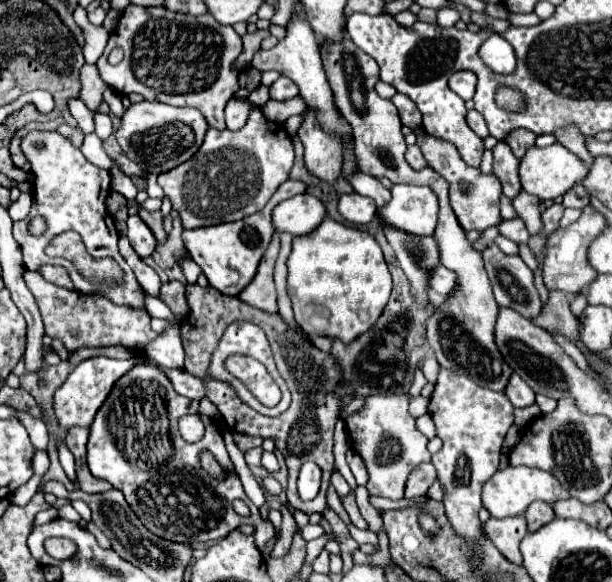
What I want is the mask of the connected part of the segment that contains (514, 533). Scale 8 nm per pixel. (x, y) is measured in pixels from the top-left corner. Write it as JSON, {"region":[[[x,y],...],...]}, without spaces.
{"region":[[[514,516],[514,518],[490,518],[484,524],[486,534],[494,542],[494,546],[514,564],[522,564],[522,554],[518,550],[522,538],[528,534],[526,528],[526,518],[524,516]]]}

